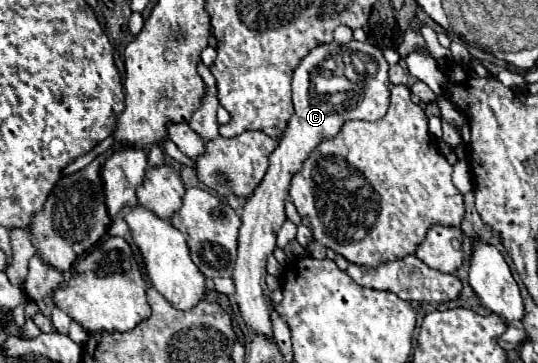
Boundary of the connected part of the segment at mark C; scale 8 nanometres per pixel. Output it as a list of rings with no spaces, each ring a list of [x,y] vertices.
[[[357,41],[349,43],[349,49],[359,49],[359,53],[367,53],[377,63],[377,75],[371,75],[371,77],[367,75],[363,81],[365,95],[359,95],[355,101],[349,97],[343,97],[339,101],[339,97],[335,97],[335,95],[329,95],[329,97],[317,95],[313,81],[309,81],[309,77],[313,75],[313,71],[319,67],[321,61],[337,55],[341,49],[343,49],[343,45],[337,45],[337,43],[319,45],[295,69],[295,73],[293,73],[295,115],[289,119],[277,149],[269,155],[269,171],[265,173],[263,181],[255,187],[253,195],[249,195],[249,199],[245,199],[243,211],[241,211],[243,225],[239,229],[239,255],[237,255],[237,263],[235,263],[235,271],[233,271],[233,281],[237,287],[235,299],[237,299],[241,317],[247,323],[247,327],[253,333],[265,335],[269,341],[273,341],[273,325],[271,325],[271,297],[269,297],[269,289],[265,283],[265,275],[267,275],[265,263],[267,263],[267,257],[275,249],[277,231],[285,221],[285,207],[283,205],[289,195],[289,183],[291,183],[293,175],[297,171],[301,171],[305,159],[311,155],[311,151],[321,141],[337,135],[337,131],[341,129],[341,123],[345,123],[345,121],[379,121],[387,113],[387,107],[389,107],[389,79],[387,79],[389,67],[381,55],[381,49],[377,49],[369,43],[357,43]]]

